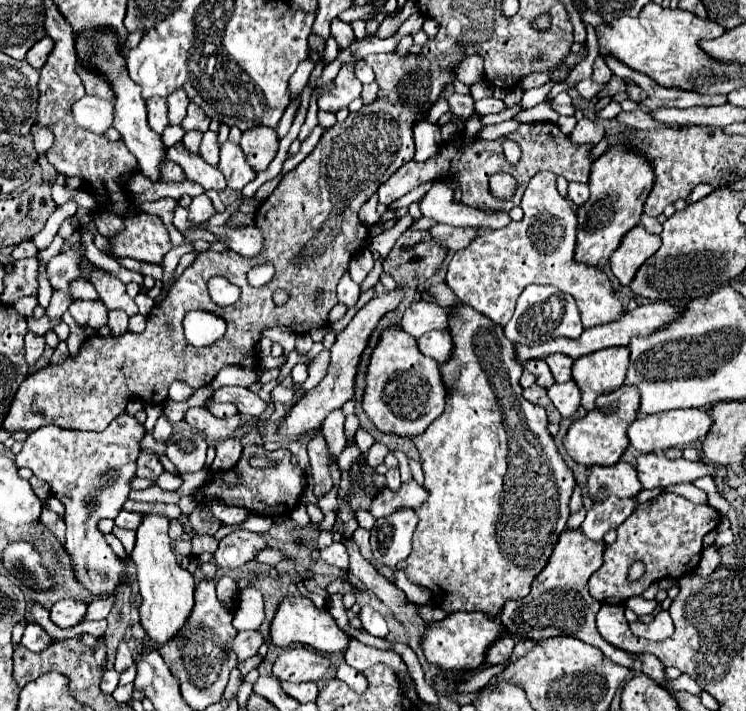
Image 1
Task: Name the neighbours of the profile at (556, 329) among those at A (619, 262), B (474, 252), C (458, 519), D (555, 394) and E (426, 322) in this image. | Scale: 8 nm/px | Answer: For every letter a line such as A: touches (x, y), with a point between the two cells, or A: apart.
A: apart
B: touches (558, 289)
C: touches (506, 338)
D: apart
E: apart

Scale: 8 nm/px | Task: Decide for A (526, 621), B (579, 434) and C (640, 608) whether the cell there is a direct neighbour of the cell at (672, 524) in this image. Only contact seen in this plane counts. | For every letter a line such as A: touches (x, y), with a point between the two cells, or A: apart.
A: touches (591, 575)
B: apart
C: touches (631, 597)

